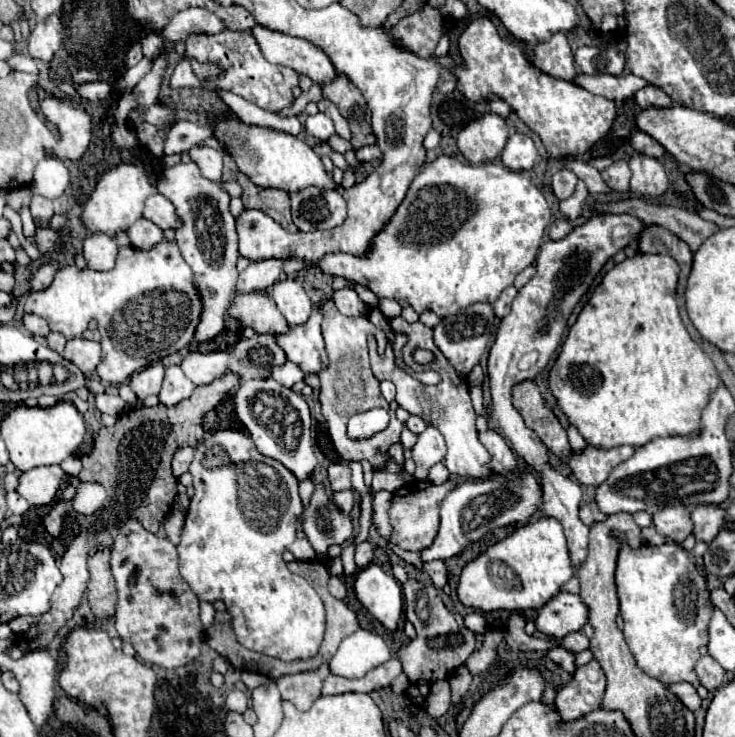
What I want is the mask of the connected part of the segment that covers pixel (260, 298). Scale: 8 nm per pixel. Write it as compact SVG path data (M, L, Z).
M247 292L237 294L227 310L229 316L243 322L243 326L253 328L257 334L281 334L281 330L289 330L287 320L277 310L275 302L263 292Z

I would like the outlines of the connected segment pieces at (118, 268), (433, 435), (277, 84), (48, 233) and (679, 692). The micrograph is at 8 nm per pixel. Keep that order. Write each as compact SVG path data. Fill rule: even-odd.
M163 238L151 250L121 246L115 266L107 272L77 270L75 264L65 266L47 290L27 296L25 312L41 314L50 330L63 334L67 340L80 337L87 330L87 322L95 320L103 336L103 356L97 374L107 384L121 384L131 376L133 368L143 370L147 364L175 354L193 342L201 322L203 300L193 270L183 260L177 242Z
M427 426L427 430L419 434L417 444L413 446L413 460L417 462L417 470L415 470L415 474L413 474L415 480L427 480L427 470L429 470L433 464L441 462L443 458L445 458L445 440L443 440L441 432L439 432L435 426Z
M223 30L219 34L213 36L205 36L205 34L195 34L189 36L185 41L186 55L183 57L173 71L171 76L171 86L173 88L183 88L183 86L191 86L197 88L199 84L203 88L223 88L223 90L231 90L239 96L243 96L245 100L261 106L267 112L279 112L283 108L289 108L293 104L293 92L291 88L297 86L297 72L285 66L275 66L269 64L259 46L257 40L253 38L251 32L233 32L233 30ZM192 58L199 62L217 62L223 68L223 74L217 80L199 80L191 68L190 61Z
M37 230L35 240L37 240L37 248L41 252L49 252L57 242L57 232L55 230Z
M687 682L670 684L667 686L675 696L679 696L679 700L689 708L689 710L697 710L701 706L701 698L695 692L695 688Z

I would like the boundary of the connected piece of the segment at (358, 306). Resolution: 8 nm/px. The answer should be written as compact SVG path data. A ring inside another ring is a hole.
M351 286L341 288L341 290L347 290L347 292L333 292L333 302L337 304L341 314L345 314L345 316L365 316L369 312L367 304L359 298L359 294L351 292L353 290Z

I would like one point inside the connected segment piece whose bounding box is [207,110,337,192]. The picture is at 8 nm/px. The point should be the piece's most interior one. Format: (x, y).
(272, 159)

